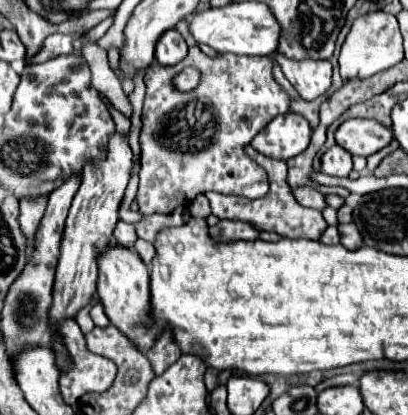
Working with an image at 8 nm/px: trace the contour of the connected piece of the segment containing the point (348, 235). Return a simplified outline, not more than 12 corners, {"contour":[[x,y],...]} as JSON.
{"contour":[[340,224],[344,248],[358,250],[364,244],[354,224]]}

